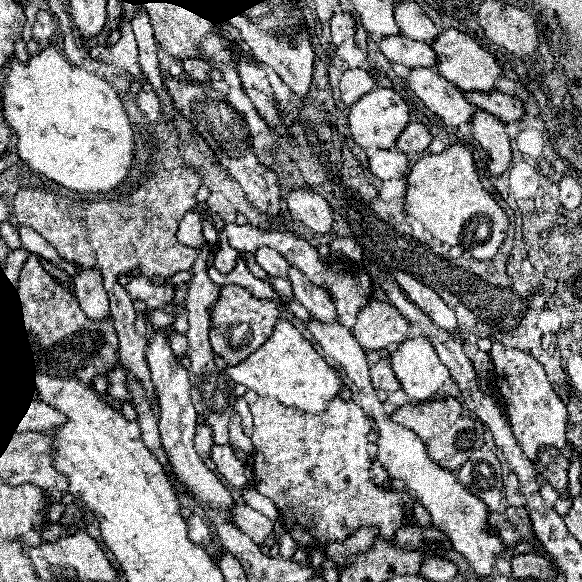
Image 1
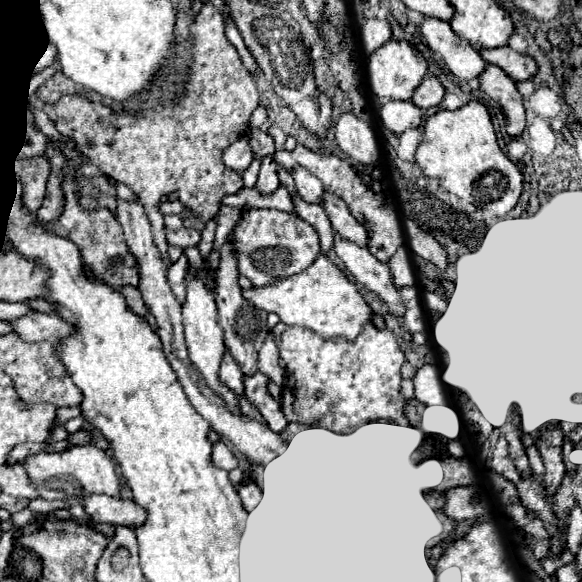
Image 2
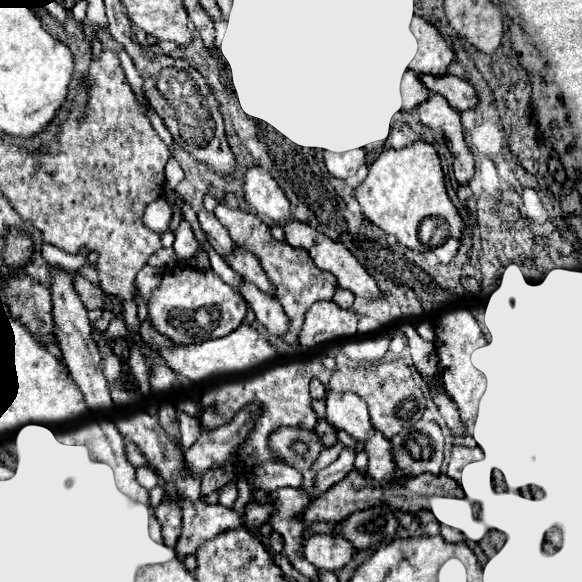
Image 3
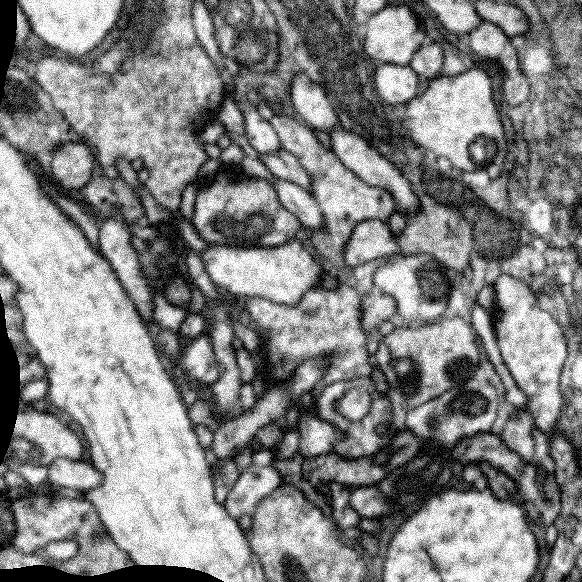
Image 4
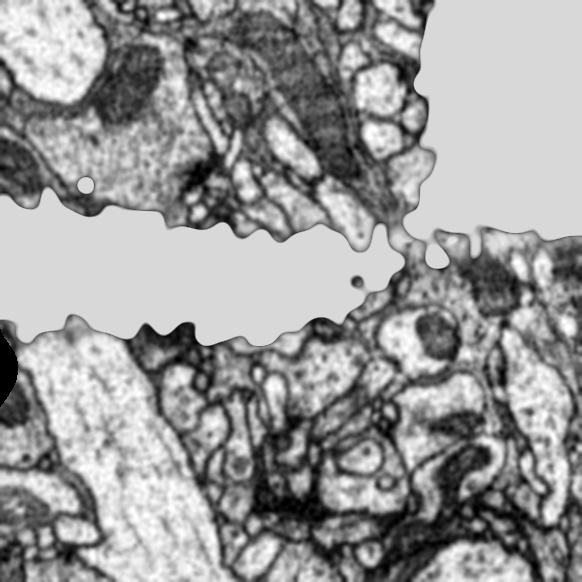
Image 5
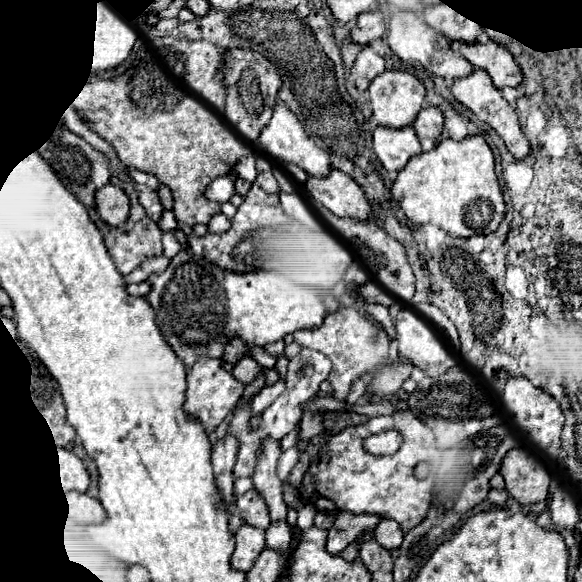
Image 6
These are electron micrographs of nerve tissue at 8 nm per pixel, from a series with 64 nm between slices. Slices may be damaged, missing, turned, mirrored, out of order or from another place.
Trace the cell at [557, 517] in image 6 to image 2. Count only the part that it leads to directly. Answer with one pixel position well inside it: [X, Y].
[500, 462]

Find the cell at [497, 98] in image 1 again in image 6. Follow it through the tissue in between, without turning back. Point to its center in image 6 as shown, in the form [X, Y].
[497, 61]

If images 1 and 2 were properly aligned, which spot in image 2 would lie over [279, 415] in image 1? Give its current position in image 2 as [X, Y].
[311, 345]

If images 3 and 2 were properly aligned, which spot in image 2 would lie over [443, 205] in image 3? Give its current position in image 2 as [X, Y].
[495, 160]

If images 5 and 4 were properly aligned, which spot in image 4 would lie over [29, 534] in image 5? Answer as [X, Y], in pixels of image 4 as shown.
[18, 474]

